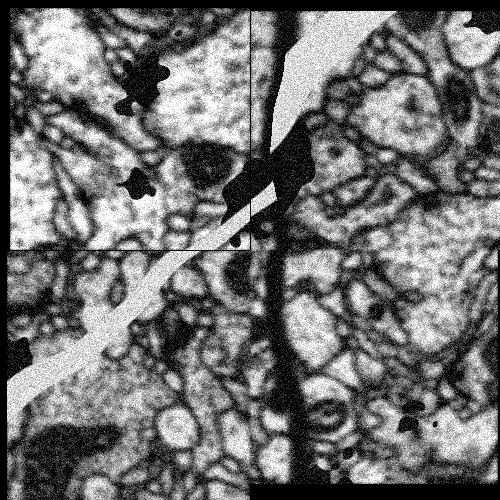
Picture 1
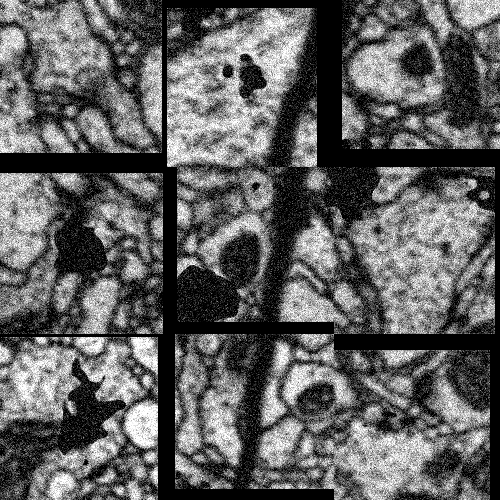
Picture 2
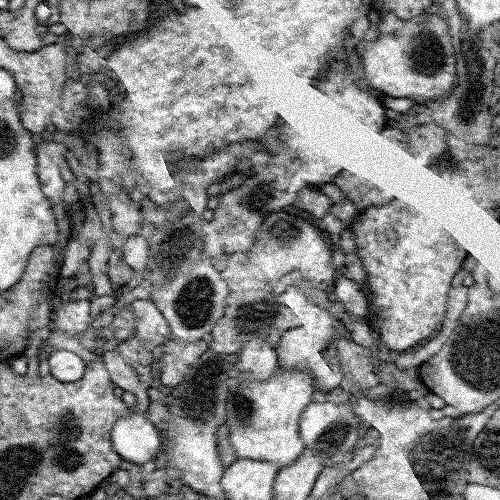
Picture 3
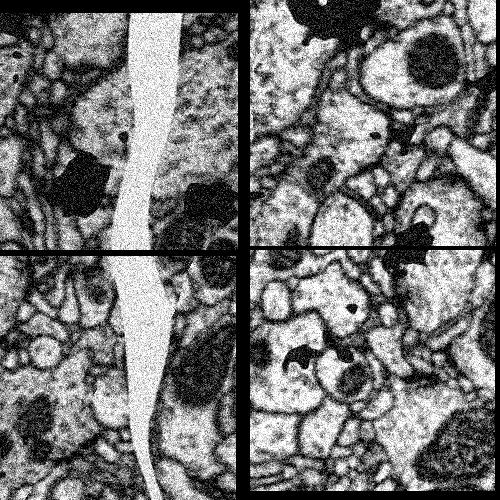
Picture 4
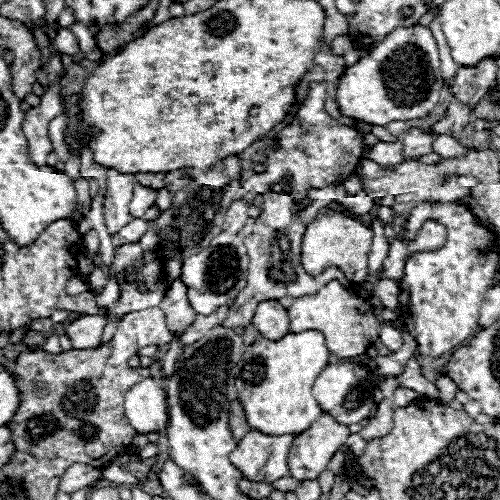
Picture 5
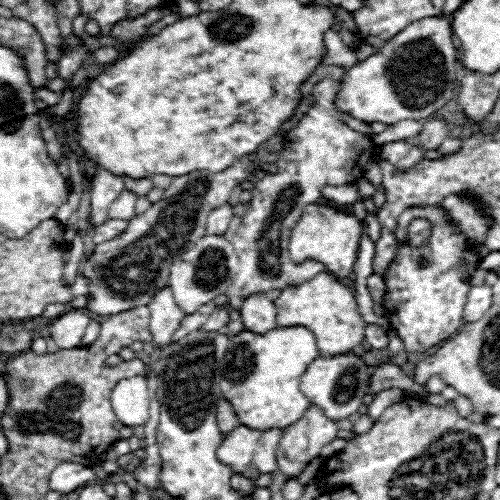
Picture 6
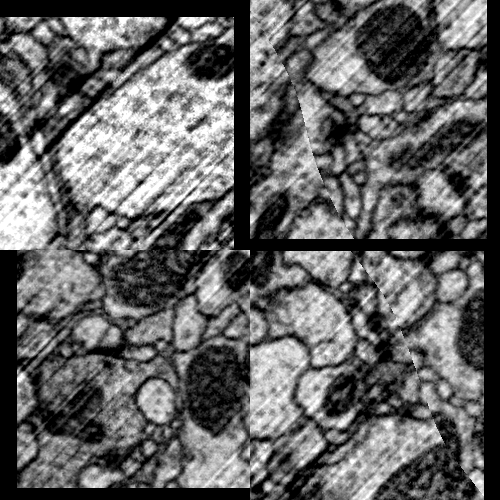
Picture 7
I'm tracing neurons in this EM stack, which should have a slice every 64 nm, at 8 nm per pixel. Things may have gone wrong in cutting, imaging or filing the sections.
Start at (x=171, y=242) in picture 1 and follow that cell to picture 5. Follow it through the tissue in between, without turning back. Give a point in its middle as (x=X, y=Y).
(x=135, y=230)

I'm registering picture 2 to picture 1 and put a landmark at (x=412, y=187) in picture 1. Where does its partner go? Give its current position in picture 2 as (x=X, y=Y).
(x=422, y=144)

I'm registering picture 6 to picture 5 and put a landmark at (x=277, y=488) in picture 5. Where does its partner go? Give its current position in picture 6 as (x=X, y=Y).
(x=263, y=487)

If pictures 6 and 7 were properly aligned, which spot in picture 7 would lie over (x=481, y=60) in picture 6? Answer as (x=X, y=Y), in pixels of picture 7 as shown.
(x=460, y=33)

